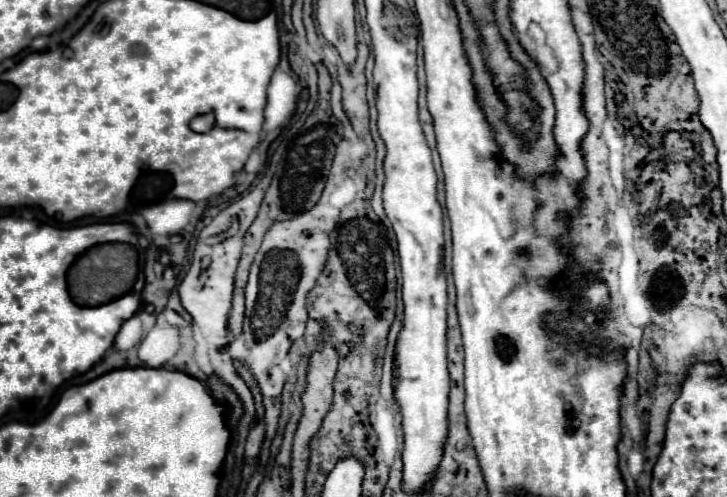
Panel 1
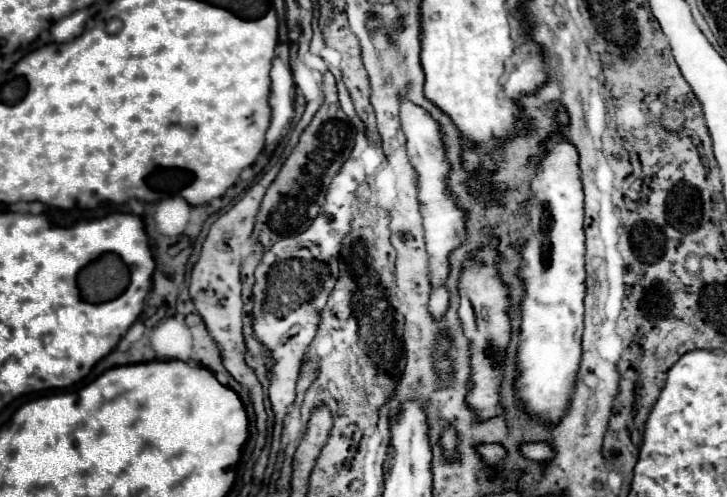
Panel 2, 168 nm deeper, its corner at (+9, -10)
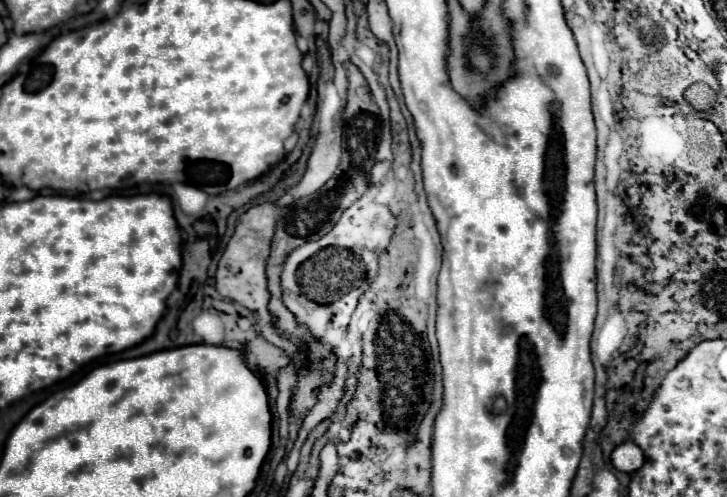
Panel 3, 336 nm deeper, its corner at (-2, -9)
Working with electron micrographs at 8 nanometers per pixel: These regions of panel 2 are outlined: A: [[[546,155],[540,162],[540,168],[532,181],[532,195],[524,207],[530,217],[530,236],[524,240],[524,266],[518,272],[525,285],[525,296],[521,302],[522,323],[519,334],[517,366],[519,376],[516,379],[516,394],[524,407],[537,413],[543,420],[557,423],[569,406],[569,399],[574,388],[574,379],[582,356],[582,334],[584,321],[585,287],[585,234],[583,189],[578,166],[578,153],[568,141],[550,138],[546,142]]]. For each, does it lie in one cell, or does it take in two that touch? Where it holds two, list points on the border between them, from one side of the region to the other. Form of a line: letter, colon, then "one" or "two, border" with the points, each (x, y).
A: one

